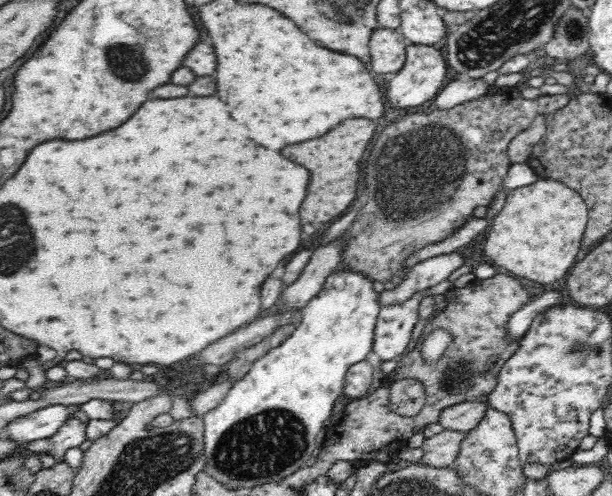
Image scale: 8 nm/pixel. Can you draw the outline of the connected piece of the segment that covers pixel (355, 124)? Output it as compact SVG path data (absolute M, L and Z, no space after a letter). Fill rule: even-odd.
M348 119L340 127L332 129L320 139L290 145L282 149L282 155L298 165L304 165L312 177L308 185L308 195L300 207L302 223L326 223L344 215L356 199L358 179L360 179L360 159L376 133L376 123L370 119Z

